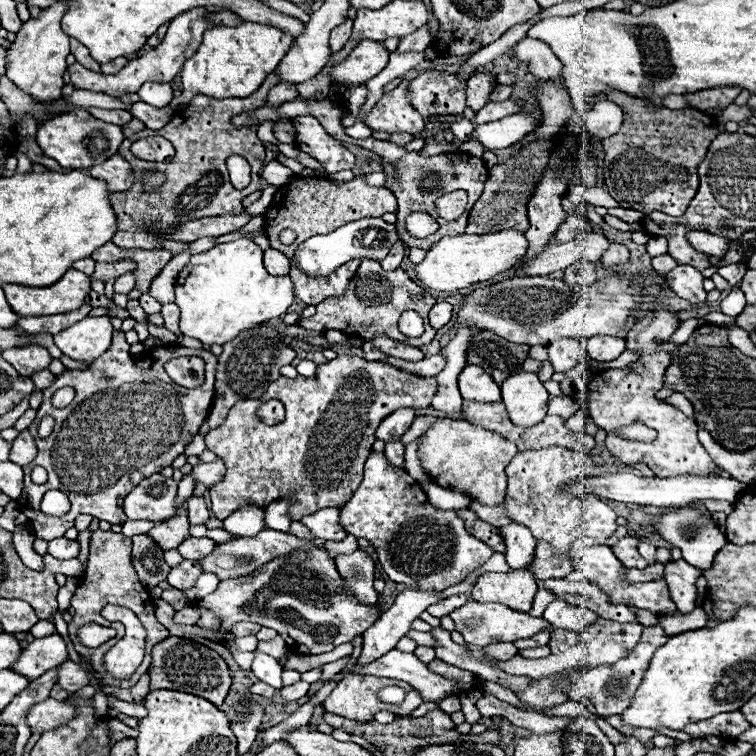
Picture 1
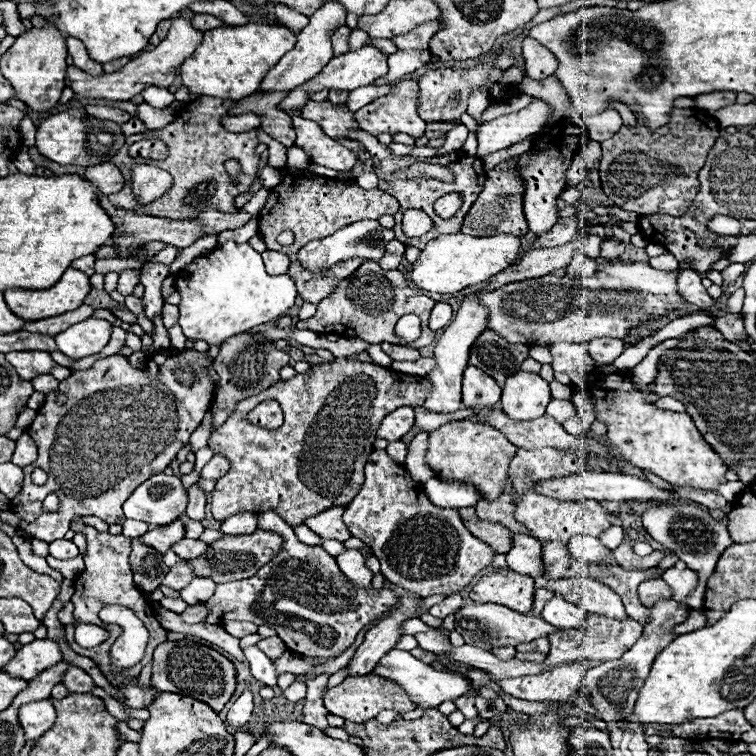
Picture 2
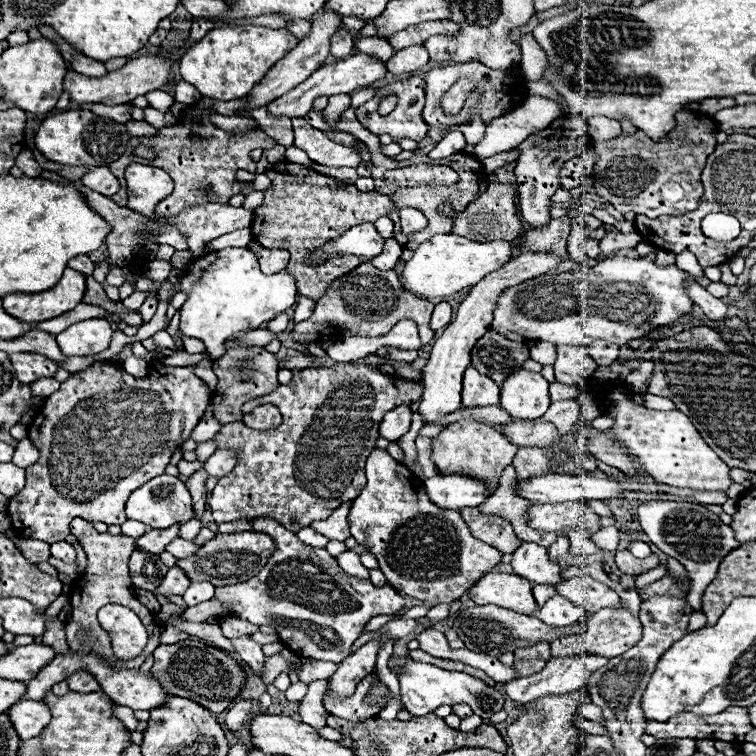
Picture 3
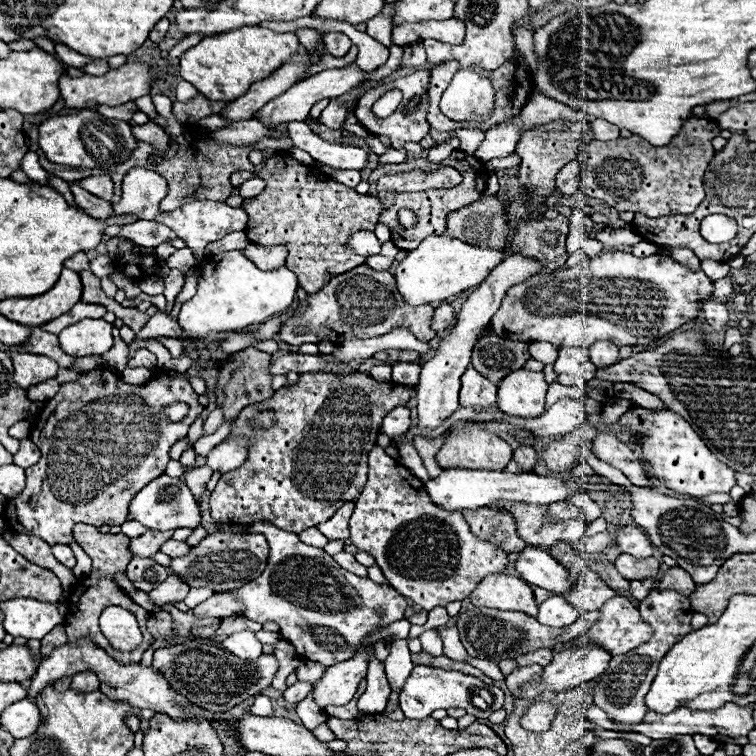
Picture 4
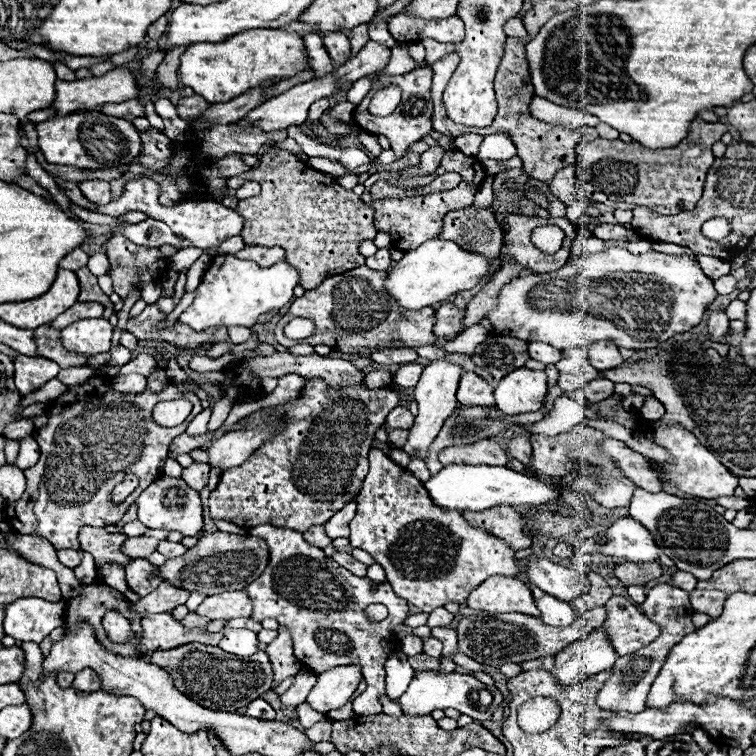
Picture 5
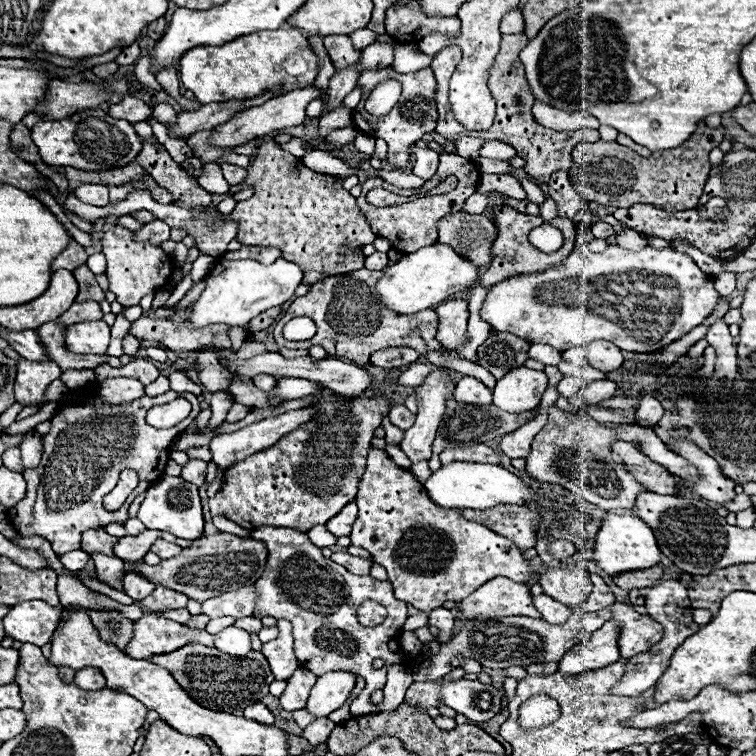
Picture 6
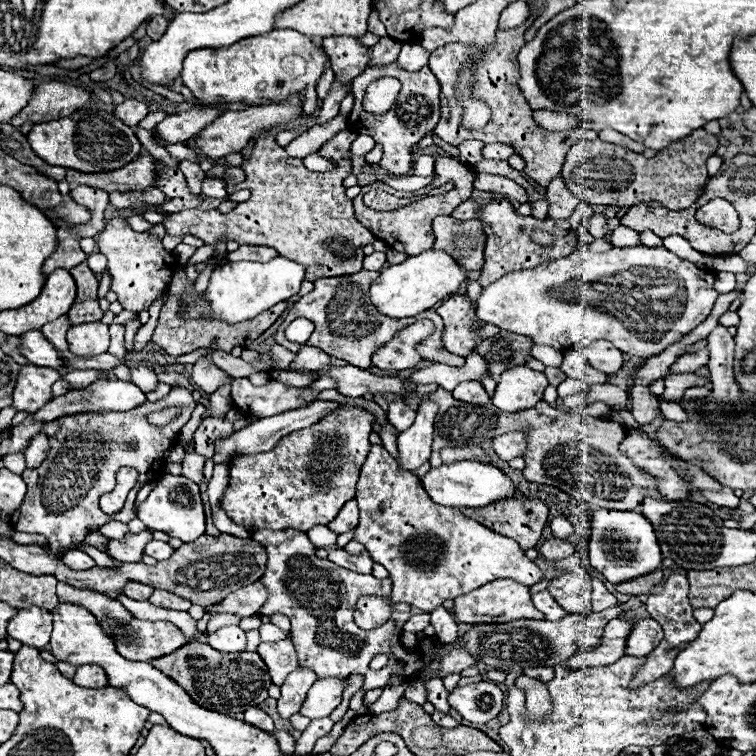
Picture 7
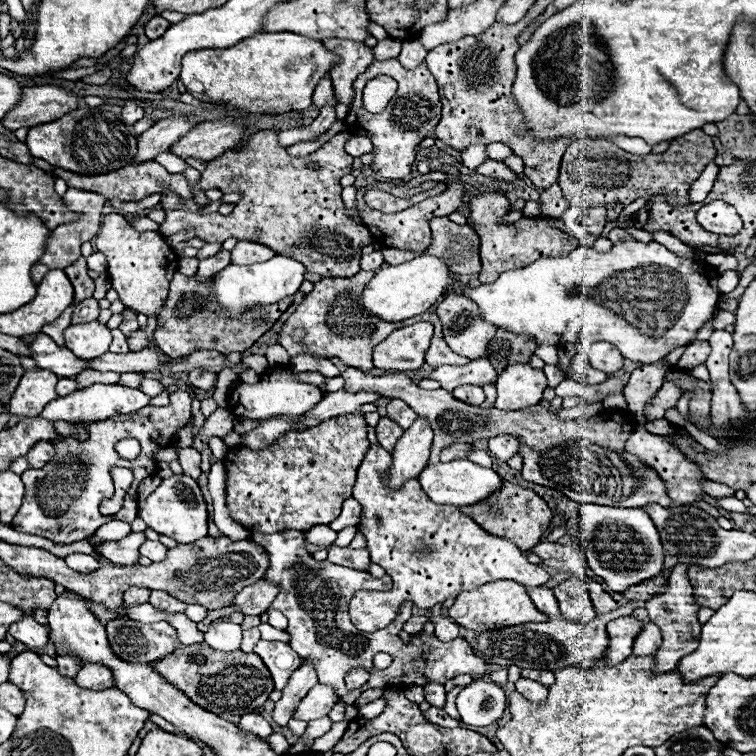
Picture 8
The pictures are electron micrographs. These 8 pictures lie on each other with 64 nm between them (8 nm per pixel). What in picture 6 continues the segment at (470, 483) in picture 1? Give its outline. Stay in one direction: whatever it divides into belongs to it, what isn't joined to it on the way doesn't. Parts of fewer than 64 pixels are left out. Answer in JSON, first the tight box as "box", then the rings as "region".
{"box":[440,444,498,464],"region":[[[476,444],[470,448],[446,448],[440,452],[440,462],[484,462],[484,464],[498,464],[498,454],[488,448],[486,444]]]}

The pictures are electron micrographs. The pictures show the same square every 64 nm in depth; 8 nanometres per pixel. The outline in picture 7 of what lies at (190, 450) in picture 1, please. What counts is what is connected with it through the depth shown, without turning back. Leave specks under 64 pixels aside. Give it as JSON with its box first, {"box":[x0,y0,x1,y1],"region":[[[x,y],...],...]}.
{"box":[210,378,232,416],"region":[[[228,378],[226,384],[222,384],[216,392],[210,394],[210,402],[212,402],[212,416],[220,416],[224,412],[228,412],[232,408],[232,400],[230,400],[230,384],[232,378]]]}

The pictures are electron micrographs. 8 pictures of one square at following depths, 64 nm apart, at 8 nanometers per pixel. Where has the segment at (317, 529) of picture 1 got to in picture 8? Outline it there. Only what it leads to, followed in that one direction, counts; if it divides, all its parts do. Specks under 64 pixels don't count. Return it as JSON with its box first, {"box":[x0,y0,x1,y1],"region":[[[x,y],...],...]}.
{"box":[330,498,362,532],"region":[[[348,498],[342,506],[342,514],[334,522],[330,522],[330,528],[340,532],[346,526],[358,526],[360,524],[360,512],[362,512],[360,504],[354,498]]]}

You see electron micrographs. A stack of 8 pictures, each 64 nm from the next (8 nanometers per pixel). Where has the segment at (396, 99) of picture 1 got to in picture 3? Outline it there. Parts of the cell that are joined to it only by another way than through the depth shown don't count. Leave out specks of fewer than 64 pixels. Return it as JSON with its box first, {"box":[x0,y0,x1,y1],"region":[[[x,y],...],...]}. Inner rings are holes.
{"box":[356,74,428,142],"region":[[[414,74],[414,76],[410,76],[410,78],[402,78],[402,80],[396,80],[396,82],[388,84],[388,86],[378,88],[372,100],[368,100],[368,102],[364,102],[362,106],[356,108],[356,118],[362,122],[364,128],[368,128],[368,130],[370,130],[372,134],[376,134],[376,136],[380,136],[380,134],[390,134],[390,136],[394,138],[394,142],[400,142],[402,138],[410,138],[410,140],[420,142],[420,140],[426,136],[426,132],[428,132],[428,124],[426,124],[424,118],[422,118],[424,102],[426,102],[426,100],[424,100],[424,78],[422,78],[420,74]],[[390,94],[396,94],[396,96],[398,96],[398,106],[394,108],[392,114],[380,116],[380,114],[376,112],[376,108],[378,108],[380,100],[382,100],[384,96],[390,96]]]}

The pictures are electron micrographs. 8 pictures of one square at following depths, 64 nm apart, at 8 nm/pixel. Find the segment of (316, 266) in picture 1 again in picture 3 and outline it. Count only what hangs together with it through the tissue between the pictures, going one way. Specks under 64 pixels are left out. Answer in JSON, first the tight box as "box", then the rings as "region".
{"box":[310,224,384,264],"region":[[[360,224],[344,232],[340,238],[324,244],[320,250],[316,250],[310,256],[310,262],[318,264],[332,254],[356,254],[366,260],[372,260],[382,252],[382,244],[384,238],[376,232],[374,224]]]}

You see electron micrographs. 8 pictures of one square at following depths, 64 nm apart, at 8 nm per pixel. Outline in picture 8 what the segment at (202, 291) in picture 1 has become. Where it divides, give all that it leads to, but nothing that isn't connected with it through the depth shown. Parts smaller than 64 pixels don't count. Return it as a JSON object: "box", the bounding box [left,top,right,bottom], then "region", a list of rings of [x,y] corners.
{"box":[214,254,304,316],"region":[[[276,254],[274,258],[250,266],[226,266],[222,272],[214,276],[214,294],[218,302],[224,306],[228,316],[240,316],[248,308],[258,304],[274,304],[286,296],[294,296],[300,290],[300,284],[304,282],[304,266],[290,258]]]}

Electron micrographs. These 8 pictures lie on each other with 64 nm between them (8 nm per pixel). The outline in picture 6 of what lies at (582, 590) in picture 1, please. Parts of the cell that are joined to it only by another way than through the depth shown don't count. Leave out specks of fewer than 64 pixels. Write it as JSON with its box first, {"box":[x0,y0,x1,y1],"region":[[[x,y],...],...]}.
{"box":[580,574,614,612],"region":[[[590,574],[594,590],[590,594],[590,598],[586,600],[586,604],[580,606],[582,612],[596,612],[596,610],[604,610],[608,606],[614,604],[614,594],[610,592],[610,588],[604,584],[604,580],[598,574]]]}

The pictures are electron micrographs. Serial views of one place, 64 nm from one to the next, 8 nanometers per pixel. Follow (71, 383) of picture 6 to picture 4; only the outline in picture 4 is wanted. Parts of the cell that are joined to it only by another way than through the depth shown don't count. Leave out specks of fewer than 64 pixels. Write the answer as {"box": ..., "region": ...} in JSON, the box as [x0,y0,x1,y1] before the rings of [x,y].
{"box":[56,368,84,382],"region":[[[60,368],[58,374],[56,374],[56,380],[58,382],[74,382],[82,376],[84,372],[82,370],[72,370],[72,368]]]}

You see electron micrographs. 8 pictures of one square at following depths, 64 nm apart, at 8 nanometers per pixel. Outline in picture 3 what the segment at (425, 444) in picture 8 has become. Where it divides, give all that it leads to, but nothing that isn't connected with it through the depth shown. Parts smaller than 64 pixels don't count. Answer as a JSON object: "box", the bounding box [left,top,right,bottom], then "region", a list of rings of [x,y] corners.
{"box":[418,252,560,422],"region":[[[526,252],[526,254],[518,254],[514,258],[510,258],[504,266],[500,266],[498,270],[490,272],[482,282],[478,282],[470,294],[464,298],[464,302],[460,304],[454,322],[444,330],[444,334],[436,340],[434,348],[432,348],[432,356],[428,358],[428,364],[422,370],[422,400],[418,406],[418,412],[422,416],[424,422],[436,422],[446,414],[452,414],[456,410],[460,410],[460,390],[462,390],[462,376],[464,370],[470,366],[470,350],[474,348],[474,344],[478,342],[478,338],[482,338],[490,324],[492,324],[492,312],[496,308],[496,300],[498,296],[510,288],[516,286],[524,280],[536,278],[546,274],[550,268],[556,268],[560,264],[558,256],[554,254],[536,254],[536,252]]]}

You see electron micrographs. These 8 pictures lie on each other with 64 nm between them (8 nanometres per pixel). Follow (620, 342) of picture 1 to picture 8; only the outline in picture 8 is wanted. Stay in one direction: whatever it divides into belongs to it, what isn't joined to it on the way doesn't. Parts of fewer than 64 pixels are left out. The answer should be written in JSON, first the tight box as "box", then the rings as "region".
{"box":[590,342,624,374],"region":[[[598,342],[598,344],[592,344],[592,348],[590,348],[590,362],[594,368],[598,368],[606,374],[614,374],[616,370],[622,368],[624,358],[612,344]]]}

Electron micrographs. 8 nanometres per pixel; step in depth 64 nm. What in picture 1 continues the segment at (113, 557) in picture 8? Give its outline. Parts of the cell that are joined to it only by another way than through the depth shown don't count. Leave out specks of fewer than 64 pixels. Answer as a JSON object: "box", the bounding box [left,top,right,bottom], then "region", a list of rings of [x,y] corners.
{"box":[148,514,190,550],"region":[[[178,514],[162,524],[156,524],[148,536],[162,548],[162,550],[172,550],[176,548],[182,540],[190,538],[188,534],[188,516],[186,514]]]}

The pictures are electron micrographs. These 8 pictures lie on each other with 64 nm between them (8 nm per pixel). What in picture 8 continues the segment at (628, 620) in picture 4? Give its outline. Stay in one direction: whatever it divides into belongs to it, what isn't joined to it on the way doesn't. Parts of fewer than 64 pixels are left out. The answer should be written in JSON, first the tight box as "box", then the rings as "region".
{"box":[634,622,662,656],"region":[[[648,622],[634,640],[634,656],[654,656],[662,644],[662,632],[654,622]]]}

